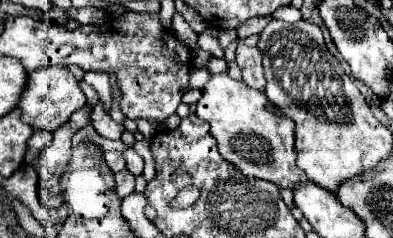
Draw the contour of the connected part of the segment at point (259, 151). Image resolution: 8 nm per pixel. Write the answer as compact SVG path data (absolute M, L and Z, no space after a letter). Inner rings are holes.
M214 73L202 87L196 115L210 123L210 133L216 139L220 155L234 163L242 175L266 179L280 189L292 189L292 183L304 179L304 171L296 167L292 121L266 109L268 99L262 91L248 87L244 81L232 79L228 73Z

